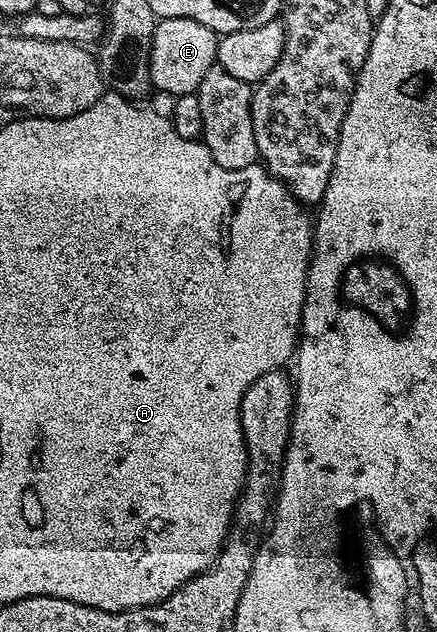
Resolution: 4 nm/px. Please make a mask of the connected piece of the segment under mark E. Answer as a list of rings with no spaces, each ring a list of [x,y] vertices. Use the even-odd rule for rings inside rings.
[[[162,17],[157,22],[153,38],[149,44],[149,70],[151,86],[161,93],[170,93],[170,98],[196,94],[203,75],[207,75],[217,65],[217,43],[219,34],[211,27],[195,19],[182,17]]]

